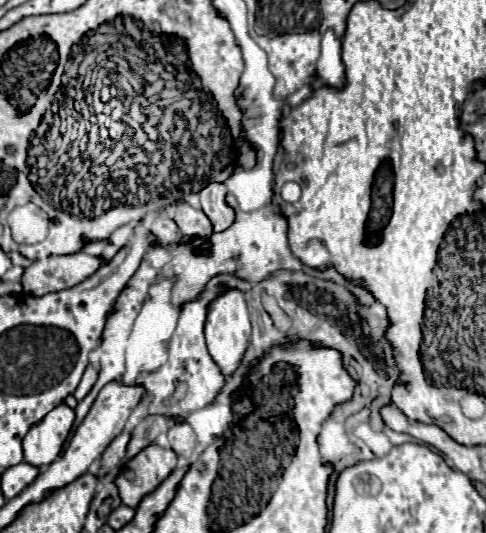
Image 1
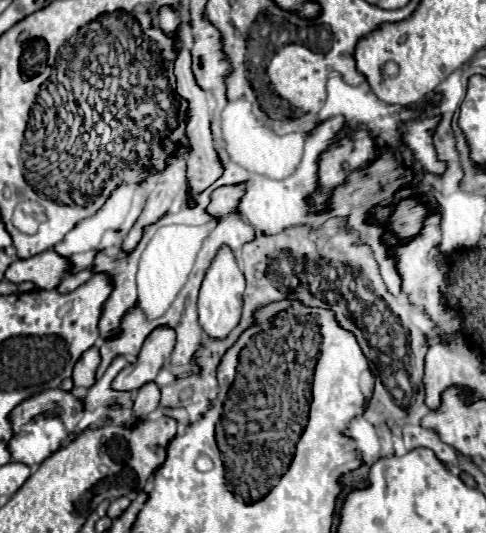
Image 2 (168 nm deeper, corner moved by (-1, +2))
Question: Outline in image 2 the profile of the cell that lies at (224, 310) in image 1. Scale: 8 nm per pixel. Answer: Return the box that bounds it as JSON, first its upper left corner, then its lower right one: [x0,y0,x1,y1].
[198,245,244,339]

